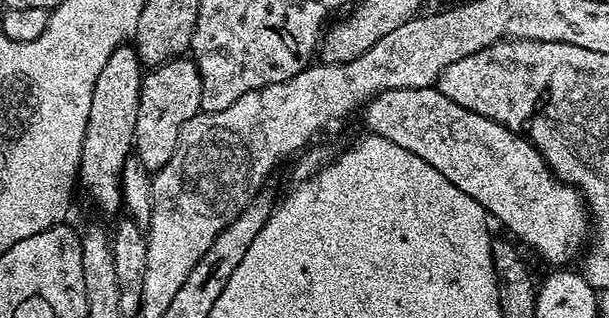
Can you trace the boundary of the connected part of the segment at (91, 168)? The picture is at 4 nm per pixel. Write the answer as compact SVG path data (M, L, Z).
M126 43L118 47L115 51L111 51L111 59L107 59L107 64L103 66L103 71L99 71L99 79L95 79L95 91L91 91L91 115L87 115L87 135L83 135L83 151L81 152L81 171L79 174L80 188L85 188L85 193L102 209L105 213L113 213L116 209L122 208L121 199L121 179L125 171L125 160L134 152L135 142L133 132L135 131L135 123L139 115L139 91L141 90L141 79L143 76L143 66L136 48L132 44Z

